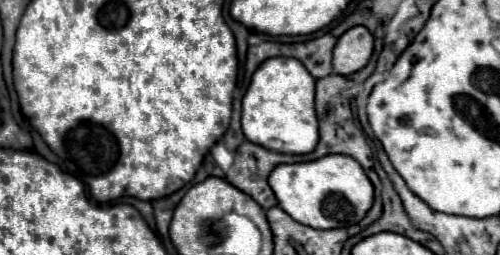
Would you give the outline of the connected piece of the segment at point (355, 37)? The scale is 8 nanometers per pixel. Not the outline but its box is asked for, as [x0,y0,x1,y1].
[333,27,373,75]

